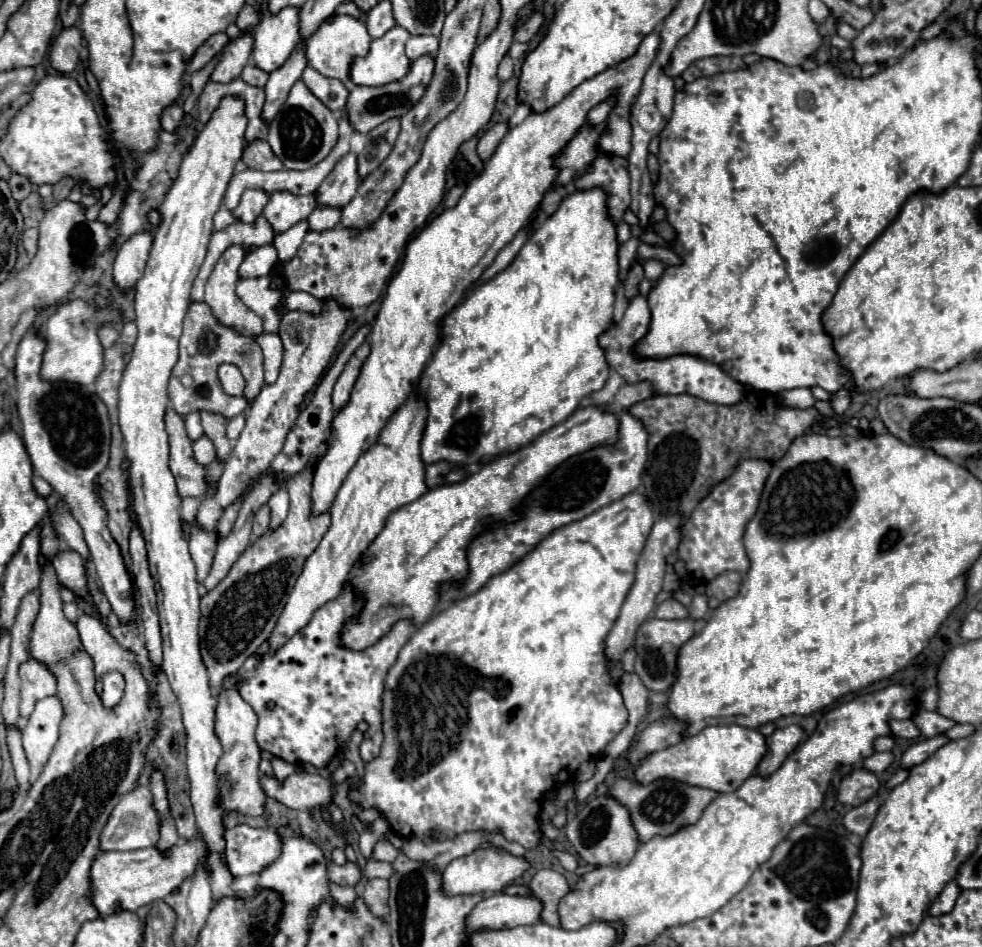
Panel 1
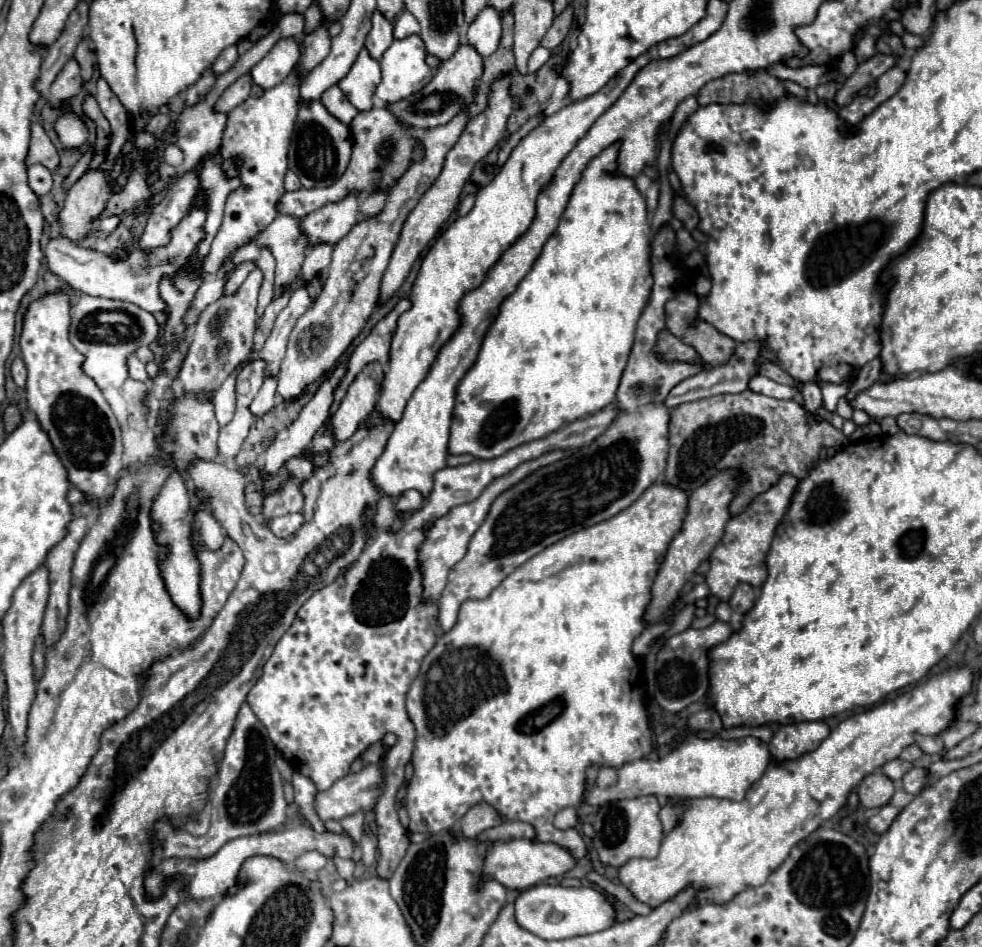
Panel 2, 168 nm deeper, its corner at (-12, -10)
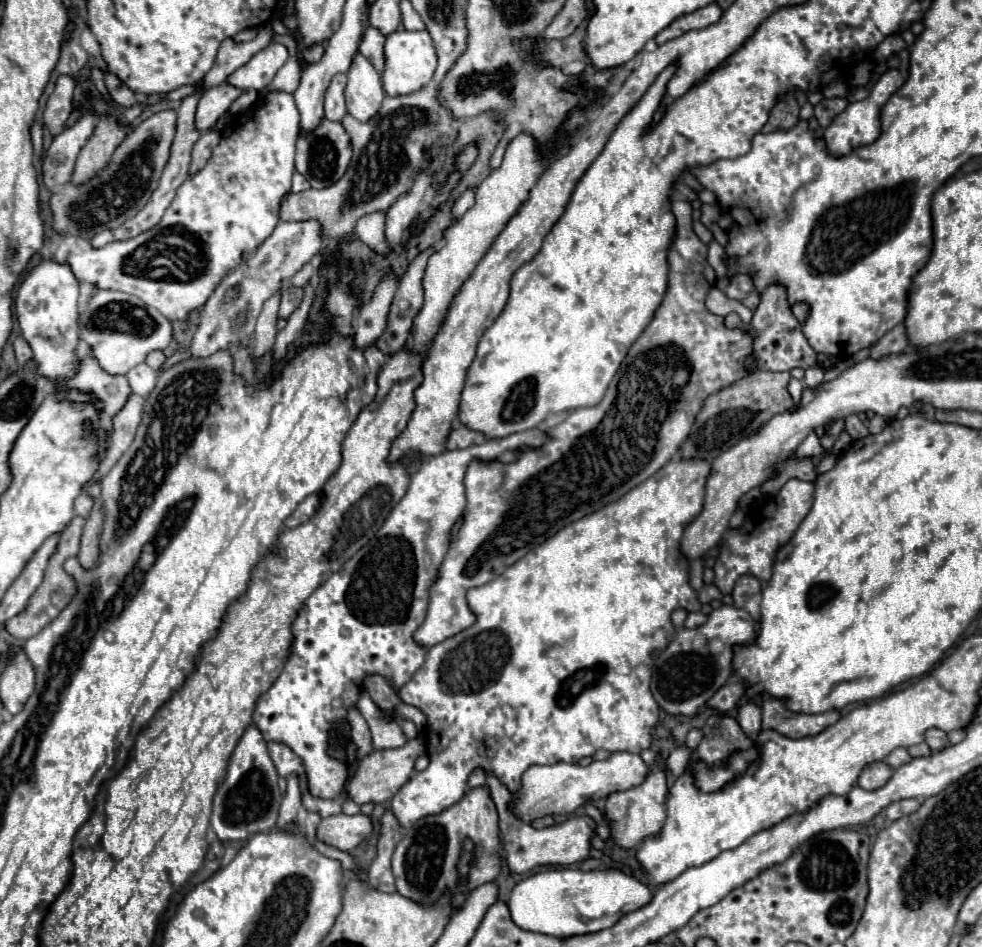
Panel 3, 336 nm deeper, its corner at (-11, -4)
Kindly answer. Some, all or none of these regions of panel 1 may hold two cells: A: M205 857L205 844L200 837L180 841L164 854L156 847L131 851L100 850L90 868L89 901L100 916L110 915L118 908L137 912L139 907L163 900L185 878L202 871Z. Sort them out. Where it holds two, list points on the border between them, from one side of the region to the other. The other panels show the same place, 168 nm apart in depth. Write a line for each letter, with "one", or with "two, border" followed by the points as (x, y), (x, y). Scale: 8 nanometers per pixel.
A: one

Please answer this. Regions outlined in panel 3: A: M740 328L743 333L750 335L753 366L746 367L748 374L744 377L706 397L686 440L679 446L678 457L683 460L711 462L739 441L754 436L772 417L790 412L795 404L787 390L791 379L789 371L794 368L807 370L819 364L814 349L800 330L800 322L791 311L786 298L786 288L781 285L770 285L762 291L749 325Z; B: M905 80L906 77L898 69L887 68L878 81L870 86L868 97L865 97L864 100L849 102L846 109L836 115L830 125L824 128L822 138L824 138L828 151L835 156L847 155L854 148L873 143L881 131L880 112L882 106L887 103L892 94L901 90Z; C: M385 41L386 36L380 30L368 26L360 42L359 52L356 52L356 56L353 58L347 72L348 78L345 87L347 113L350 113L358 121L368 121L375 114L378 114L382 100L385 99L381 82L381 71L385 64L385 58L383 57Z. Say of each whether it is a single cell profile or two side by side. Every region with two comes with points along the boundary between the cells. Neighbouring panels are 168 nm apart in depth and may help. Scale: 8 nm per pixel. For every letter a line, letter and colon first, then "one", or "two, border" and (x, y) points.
A: two, border (788, 372), (755, 370), (748, 373)
B: one
C: two, border (358, 52), (369, 62), (380, 72)

